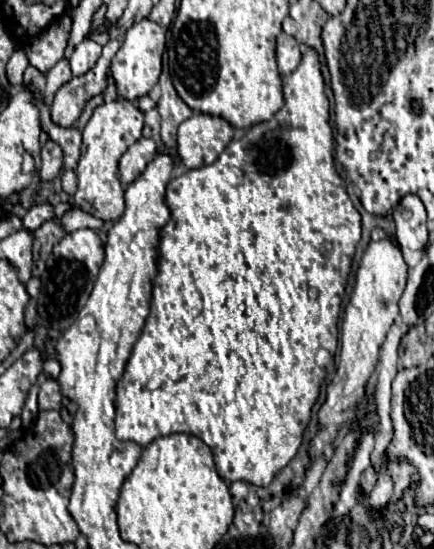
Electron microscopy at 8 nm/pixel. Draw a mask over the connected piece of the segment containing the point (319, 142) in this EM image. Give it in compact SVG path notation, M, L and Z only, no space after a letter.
M305 49L301 65L285 79L283 85L285 105L263 123L257 123L245 131L239 141L231 141L215 163L189 169L181 177L175 177L167 185L167 207L171 211L169 223L161 229L159 241L159 263L157 277L153 281L151 313L141 329L137 343L127 359L123 377L117 381L115 399L115 427L121 441L133 441L141 447L149 445L153 439L171 433L191 433L203 439L211 453L217 473L223 481L247 481L259 487L269 487L273 477L297 455L303 433L311 421L311 409L319 397L321 383L325 381L325 369L315 365L315 353L319 347L329 353L337 351L337 323L341 311L341 297L345 295L347 275L351 271L351 261L361 239L361 215L349 201L345 189L341 187L341 177L335 171L333 159L333 131L329 125L329 101L323 87L323 77L319 71L319 59L313 49Z

